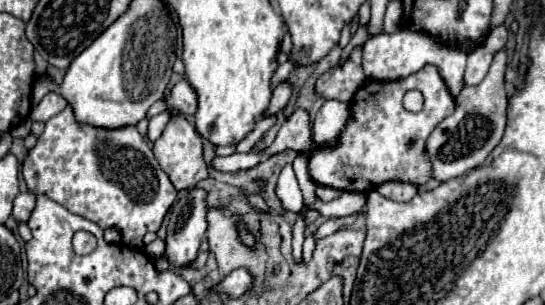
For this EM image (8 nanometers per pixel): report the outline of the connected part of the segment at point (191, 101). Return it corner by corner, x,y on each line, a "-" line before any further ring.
182,79
180,83
174,85
174,89
166,101
168,101
168,105
172,105
182,115
194,115
198,109
196,91
192,89
192,85
186,79

